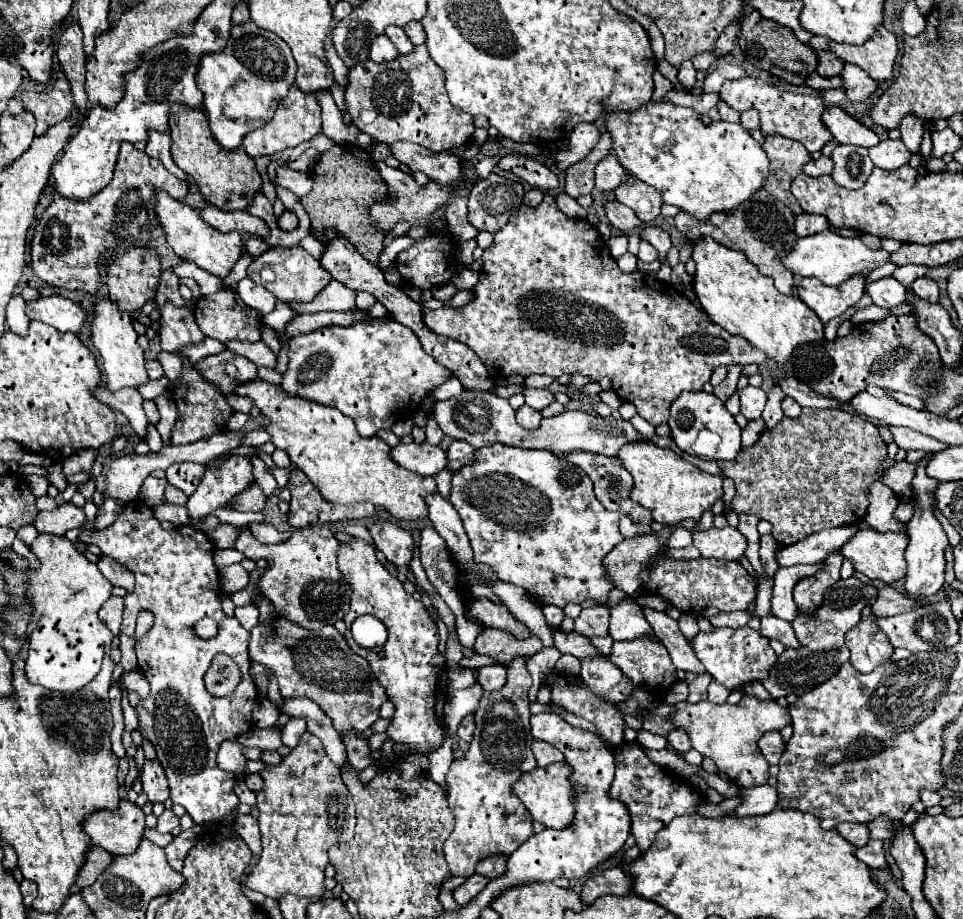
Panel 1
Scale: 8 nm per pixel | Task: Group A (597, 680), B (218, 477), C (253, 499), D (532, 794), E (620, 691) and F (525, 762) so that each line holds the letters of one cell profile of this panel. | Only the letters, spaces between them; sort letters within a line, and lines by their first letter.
A E
B
C
D
F

